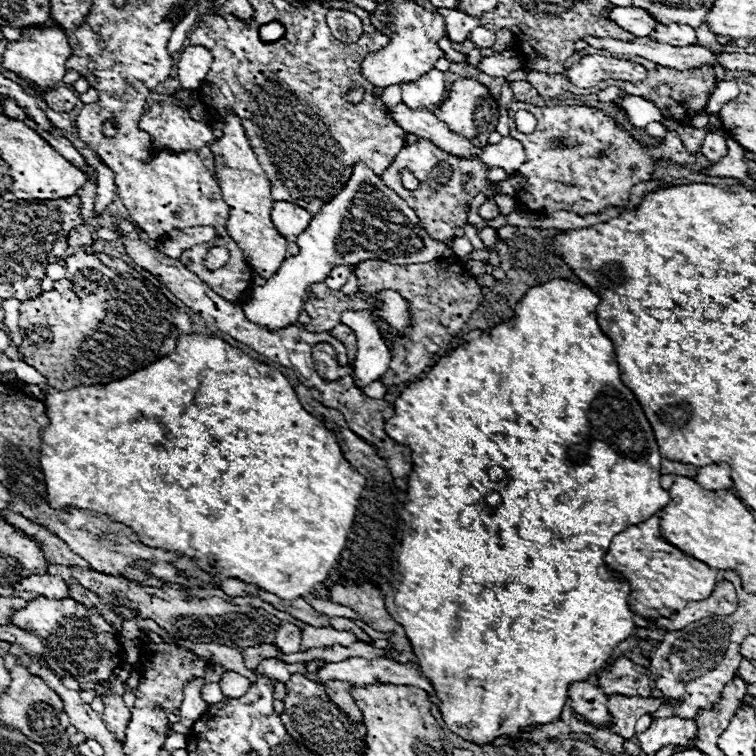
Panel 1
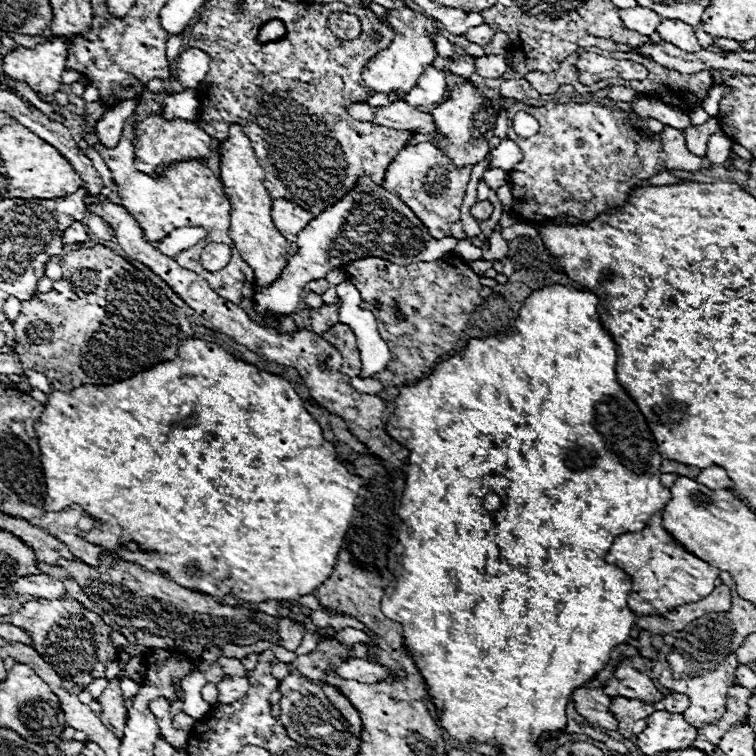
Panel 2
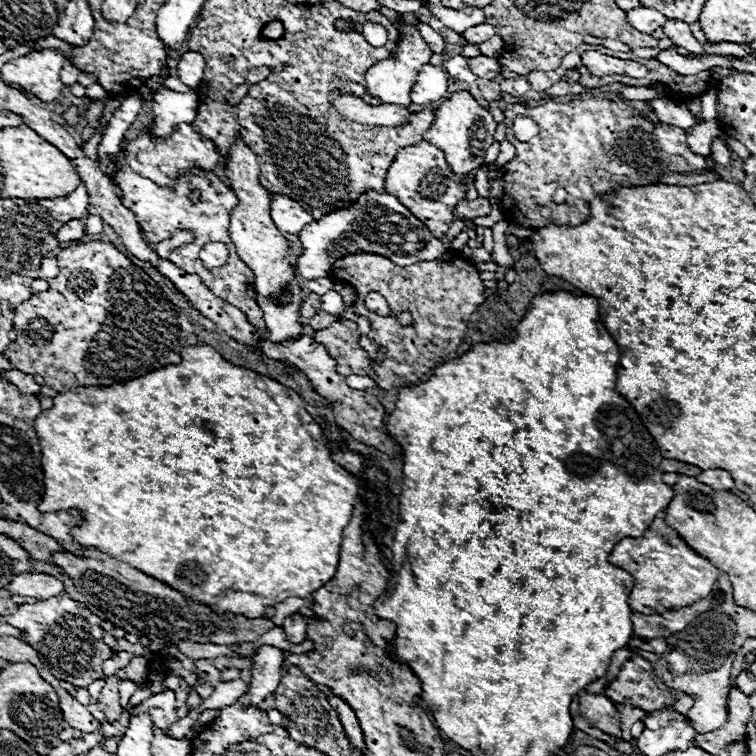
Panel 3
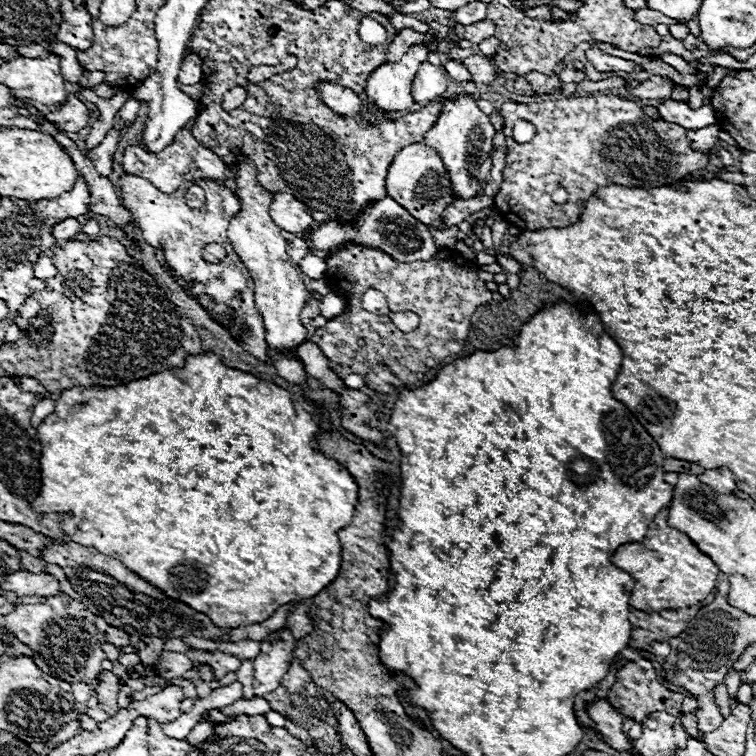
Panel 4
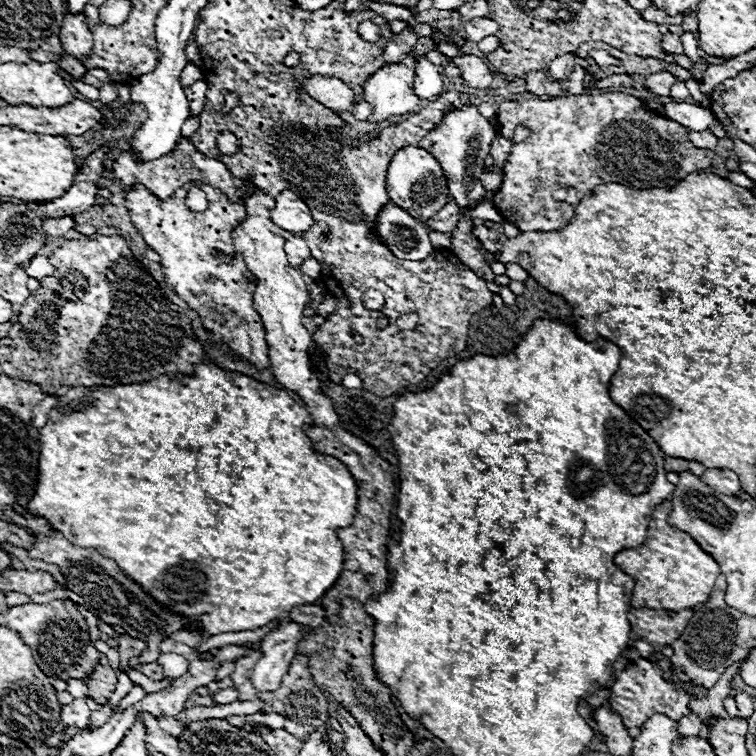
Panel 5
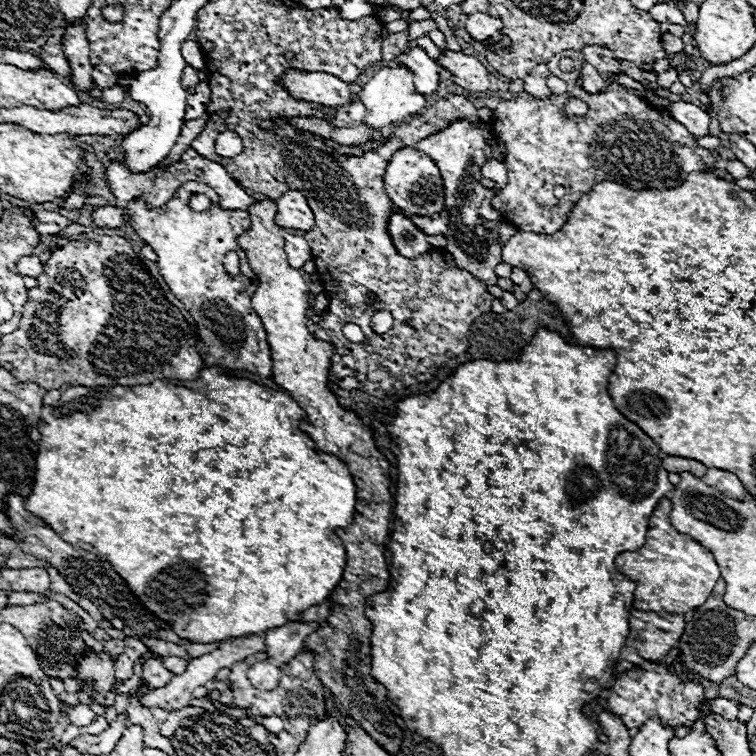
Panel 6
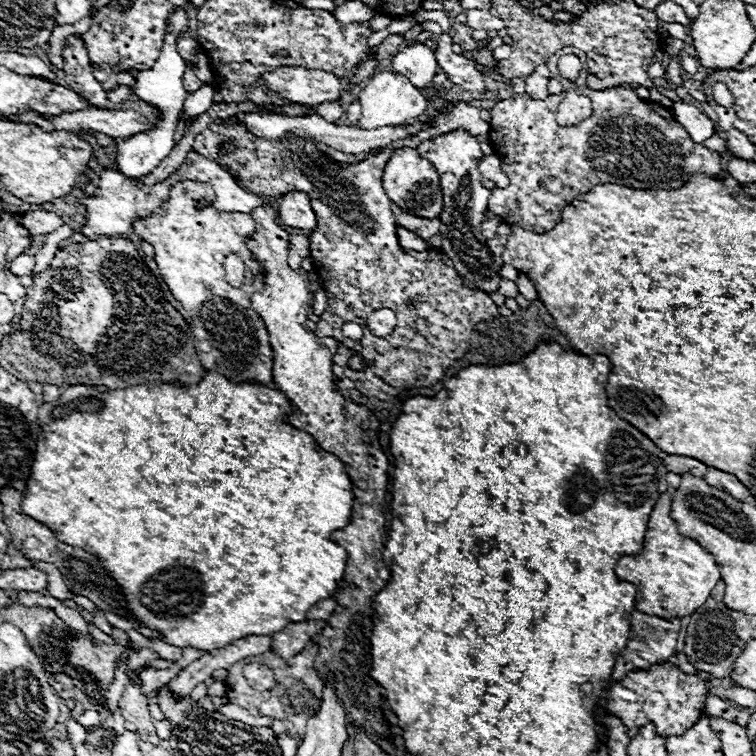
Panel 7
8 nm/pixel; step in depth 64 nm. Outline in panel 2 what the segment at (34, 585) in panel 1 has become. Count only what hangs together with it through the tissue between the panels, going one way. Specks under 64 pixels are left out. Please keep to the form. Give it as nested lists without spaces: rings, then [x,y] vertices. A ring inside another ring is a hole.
[[[48,574],[20,576],[10,588],[16,594],[30,594],[34,598],[62,598],[66,594],[64,584]]]

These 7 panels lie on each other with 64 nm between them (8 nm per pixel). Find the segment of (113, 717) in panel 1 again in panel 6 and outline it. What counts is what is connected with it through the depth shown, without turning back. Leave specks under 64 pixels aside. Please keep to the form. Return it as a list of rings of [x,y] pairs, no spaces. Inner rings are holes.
[[[110,640],[104,644],[102,652],[84,654],[84,658],[76,664],[76,680],[82,690],[98,704],[106,704],[104,692],[108,692],[114,684],[114,660],[112,656],[120,656],[124,652],[122,640]]]

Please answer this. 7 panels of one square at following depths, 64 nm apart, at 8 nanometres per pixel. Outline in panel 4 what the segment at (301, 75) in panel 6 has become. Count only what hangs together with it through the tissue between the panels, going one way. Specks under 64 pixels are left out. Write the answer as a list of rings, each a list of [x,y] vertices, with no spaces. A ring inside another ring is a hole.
[[[322,82],[322,84],[316,84],[316,90],[320,94],[320,100],[326,102],[326,106],[330,110],[334,110],[336,114],[342,114],[342,116],[356,116],[360,114],[360,98],[356,92],[336,84],[336,82]]]

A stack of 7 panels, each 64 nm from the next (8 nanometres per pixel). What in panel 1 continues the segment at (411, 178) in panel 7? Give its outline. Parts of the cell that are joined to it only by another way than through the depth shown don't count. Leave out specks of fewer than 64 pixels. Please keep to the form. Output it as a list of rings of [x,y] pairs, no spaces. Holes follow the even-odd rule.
[[[420,138],[416,144],[404,146],[392,166],[384,170],[382,180],[390,190],[396,190],[400,198],[412,206],[412,210],[418,214],[424,230],[434,238],[434,240],[446,240],[454,238],[454,226],[462,226],[468,220],[468,214],[464,210],[464,204],[470,202],[480,190],[488,192],[488,180],[486,180],[486,166],[480,160],[460,160],[450,156],[448,152],[440,150],[434,146],[430,140]],[[410,170],[418,178],[418,188],[416,190],[406,190],[400,180],[400,172]],[[464,176],[470,176],[468,182],[464,182]]]

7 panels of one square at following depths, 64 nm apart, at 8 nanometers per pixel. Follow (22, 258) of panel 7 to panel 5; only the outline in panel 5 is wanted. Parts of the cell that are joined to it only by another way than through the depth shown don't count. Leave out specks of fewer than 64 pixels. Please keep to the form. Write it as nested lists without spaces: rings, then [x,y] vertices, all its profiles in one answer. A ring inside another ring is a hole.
[[[36,256],[32,258],[30,262],[24,264],[24,272],[30,276],[30,278],[46,278],[46,276],[52,276],[54,274],[54,266],[48,262],[46,256]]]

